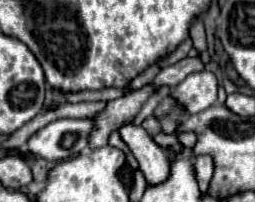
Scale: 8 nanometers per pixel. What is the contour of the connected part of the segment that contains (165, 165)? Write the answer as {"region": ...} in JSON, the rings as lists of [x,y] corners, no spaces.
{"region":[[[132,123],[124,125],[120,129],[122,139],[128,143],[130,151],[134,153],[140,171],[144,173],[148,185],[160,185],[160,181],[168,179],[170,159],[154,141],[152,135],[146,133],[142,127],[136,127]]]}

